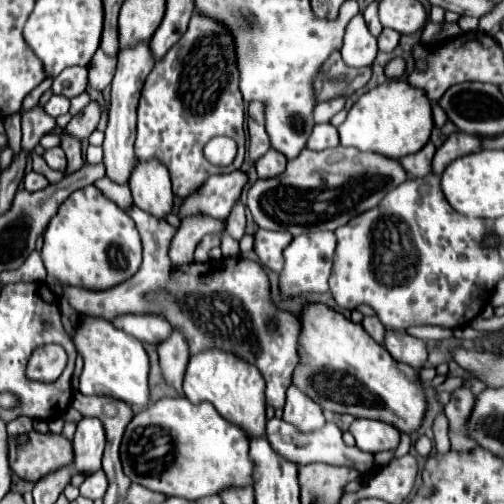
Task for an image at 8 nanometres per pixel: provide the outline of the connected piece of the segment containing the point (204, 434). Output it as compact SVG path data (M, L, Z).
M164 397L142 409L126 427L120 459L132 483L190 501L220 495L232 487L254 487L254 461L248 457L246 431L218 415L208 401L194 405L186 397Z

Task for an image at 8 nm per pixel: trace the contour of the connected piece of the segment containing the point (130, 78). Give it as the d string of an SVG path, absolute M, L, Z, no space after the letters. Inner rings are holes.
M136 45L132 49L124 49L124 53L118 53L118 69L112 81L110 89L110 113L108 113L108 127L106 127L106 139L104 139L104 165L106 175L116 183L128 183L130 171L136 163L134 155L134 135L136 135L136 107L140 89L154 69L154 57L148 49L148 45Z

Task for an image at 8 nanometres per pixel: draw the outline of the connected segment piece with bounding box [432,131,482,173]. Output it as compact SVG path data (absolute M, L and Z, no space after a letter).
M454 131L444 143L442 147L436 151L434 161L432 161L432 171L434 173L442 173L444 167L462 157L462 155L470 155L474 151L482 151L482 139L474 137L474 135L466 135L462 131Z

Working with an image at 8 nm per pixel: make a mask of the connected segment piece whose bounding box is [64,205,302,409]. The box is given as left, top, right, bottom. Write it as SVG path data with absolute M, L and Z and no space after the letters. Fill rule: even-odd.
M132 205L128 209L128 215L134 219L140 237L142 237L142 247L144 247L144 257L142 257L142 265L138 269L138 273L134 277L130 277L128 281L122 281L116 287L110 287L106 291L90 291L84 287L66 287L64 299L80 313L80 315L90 315L90 317L102 317L102 319L114 319L122 313L160 313L164 315L172 325L180 327L188 345L190 345L190 353L198 353L210 347L218 347L224 351L230 351L242 359L246 359L248 363L256 365L260 369L260 373L264 375L266 381L266 403L270 403L274 409L282 409L284 407L284 397L286 397L286 389L292 383L292 373L300 361L298 355L298 337L300 337L300 329L302 323L298 317L294 317L288 311L278 311L272 301L270 301L270 283L268 283L268 275L264 273L264 269L254 263L254 261L246 261L242 257L224 257L220 261L208 261L208 263L192 263L186 265L182 269L178 269L176 265L170 263L168 257L168 245L170 239L174 237L176 229L172 225L168 225L166 219L158 219L158 217L150 217L150 213L138 209L136 205ZM276 313L276 321L278 321L278 331L276 333L266 333L266 319L274 317Z

